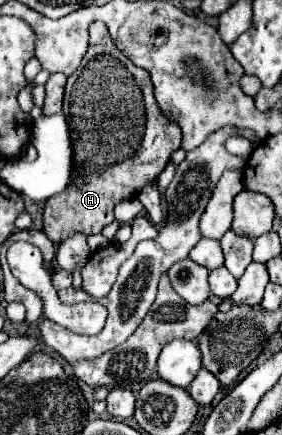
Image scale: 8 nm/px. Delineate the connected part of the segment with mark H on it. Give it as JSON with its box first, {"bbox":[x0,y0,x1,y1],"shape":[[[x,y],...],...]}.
{"bbox":[43,22,181,244],"shape":[[[93,22],[89,26],[89,50],[81,60],[75,74],[69,76],[65,86],[65,100],[63,100],[63,114],[67,116],[75,160],[75,176],[67,186],[67,192],[55,194],[45,202],[43,210],[43,232],[55,244],[67,240],[69,236],[83,232],[83,234],[99,234],[103,226],[113,222],[113,206],[125,198],[133,198],[141,186],[155,180],[165,164],[169,162],[171,154],[181,146],[181,132],[179,124],[163,116],[159,112],[159,104],[155,104],[153,84],[147,70],[135,66],[127,56],[123,56],[103,22]]]}

